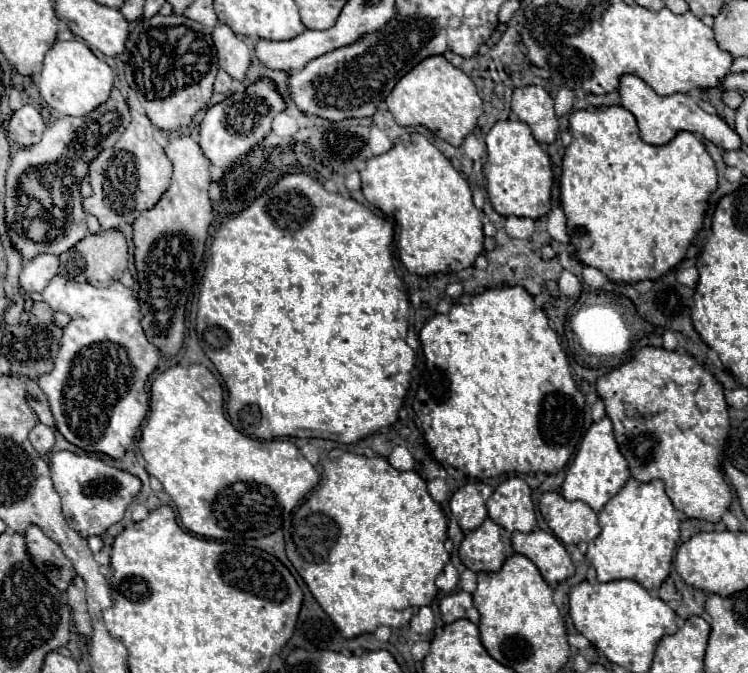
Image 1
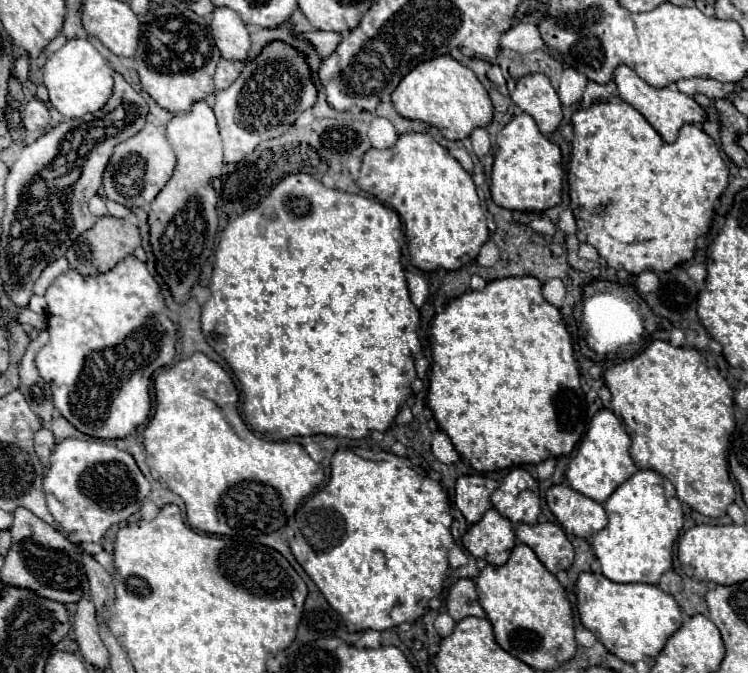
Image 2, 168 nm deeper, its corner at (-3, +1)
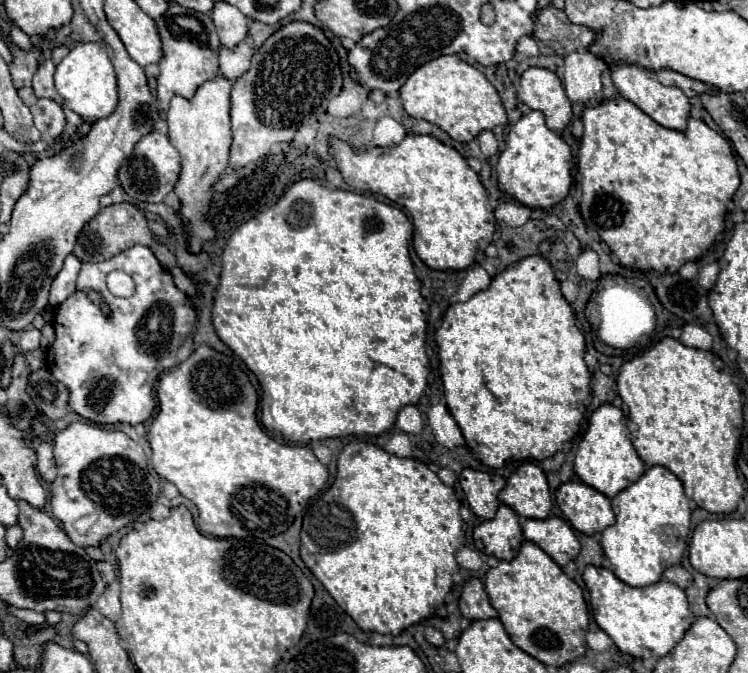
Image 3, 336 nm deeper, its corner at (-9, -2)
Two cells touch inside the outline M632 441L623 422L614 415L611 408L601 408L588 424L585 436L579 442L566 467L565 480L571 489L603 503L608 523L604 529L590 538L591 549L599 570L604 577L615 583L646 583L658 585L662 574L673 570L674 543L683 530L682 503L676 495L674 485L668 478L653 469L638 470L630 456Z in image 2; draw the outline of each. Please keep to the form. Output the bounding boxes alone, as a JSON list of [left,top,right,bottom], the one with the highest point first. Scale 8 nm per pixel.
[[565,407,638,503],[590,469,683,585]]

